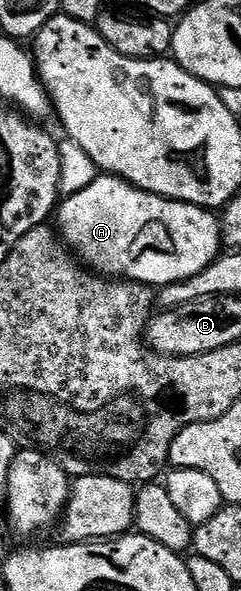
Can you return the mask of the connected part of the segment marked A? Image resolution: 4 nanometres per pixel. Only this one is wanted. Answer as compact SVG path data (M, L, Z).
M97 176L84 190L65 196L58 205L59 217L58 233L65 246L89 270L112 279L135 281L149 287L177 285L210 267L222 253L220 223L215 212L136 189L121 177Z

